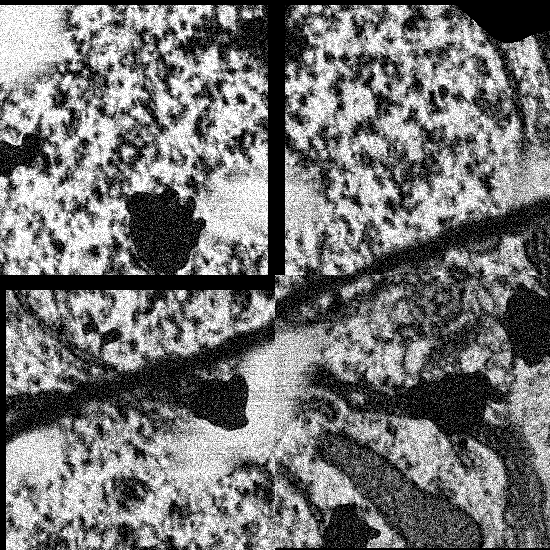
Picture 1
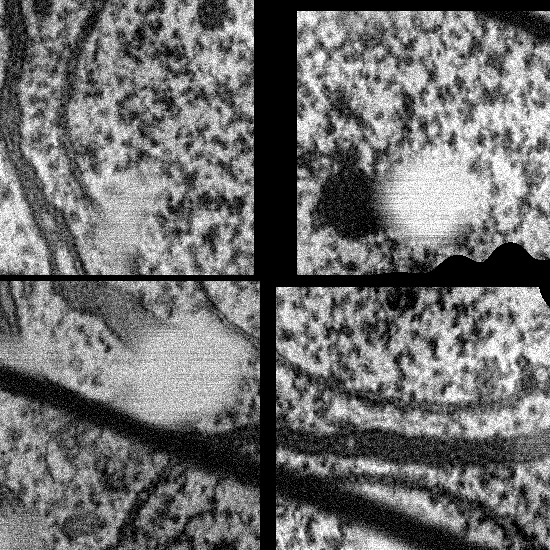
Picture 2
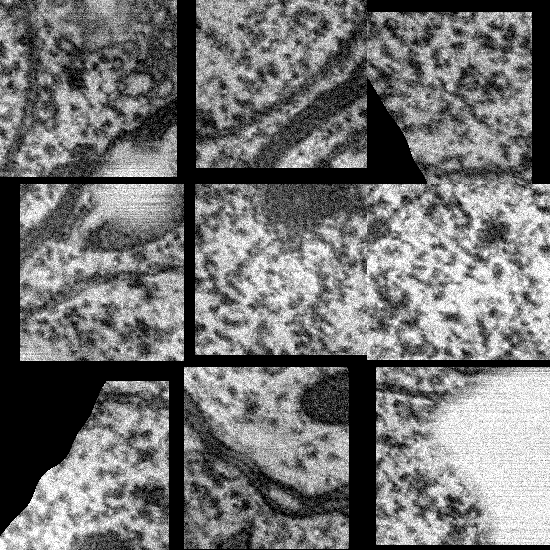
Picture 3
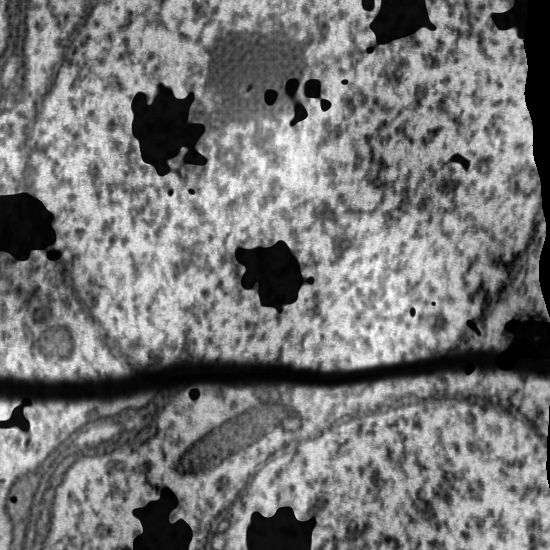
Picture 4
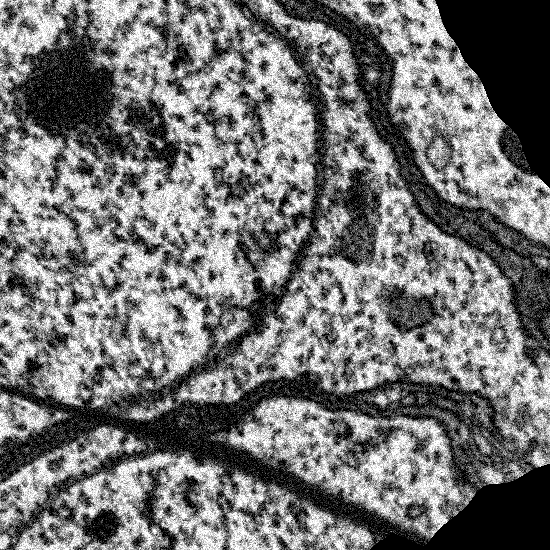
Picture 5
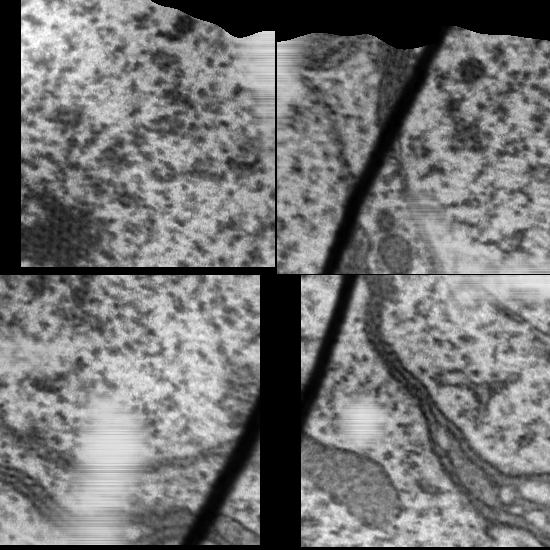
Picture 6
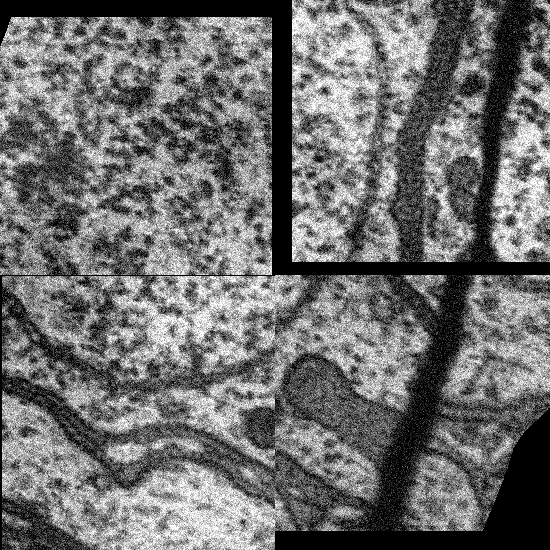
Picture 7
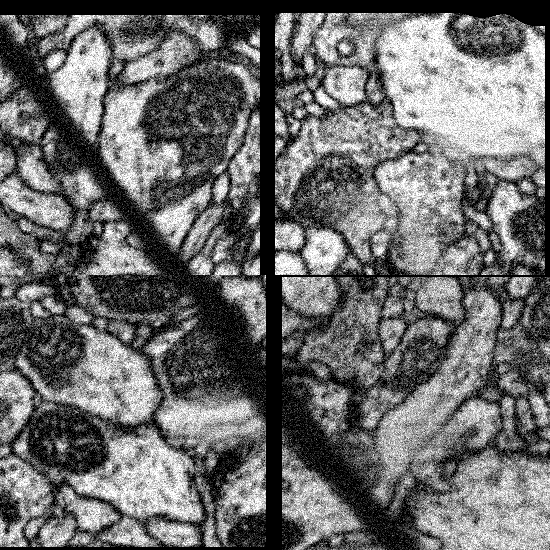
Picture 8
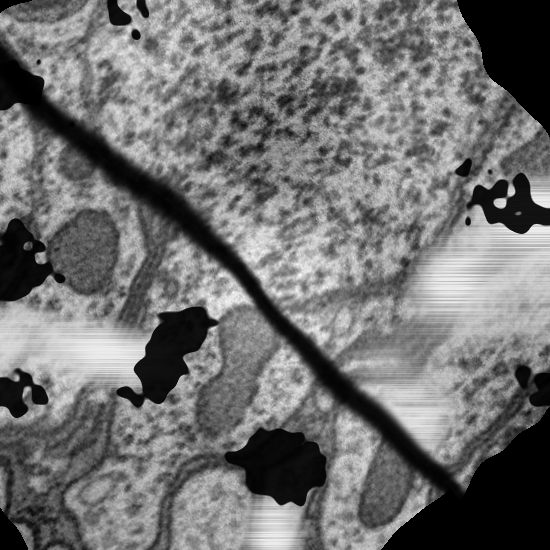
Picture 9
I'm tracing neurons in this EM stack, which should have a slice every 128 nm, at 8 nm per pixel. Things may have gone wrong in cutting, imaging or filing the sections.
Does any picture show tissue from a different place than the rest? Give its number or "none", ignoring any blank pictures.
8

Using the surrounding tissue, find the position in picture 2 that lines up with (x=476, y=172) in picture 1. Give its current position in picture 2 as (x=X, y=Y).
(x=106, y=90)

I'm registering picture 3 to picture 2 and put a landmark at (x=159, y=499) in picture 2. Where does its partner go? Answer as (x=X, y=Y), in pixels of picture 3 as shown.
(x=24, y=45)

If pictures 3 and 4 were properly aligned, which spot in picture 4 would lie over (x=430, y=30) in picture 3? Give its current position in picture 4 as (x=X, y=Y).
(x=421, y=163)

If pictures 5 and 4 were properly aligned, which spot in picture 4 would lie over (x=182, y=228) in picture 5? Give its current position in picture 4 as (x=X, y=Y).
(x=215, y=257)

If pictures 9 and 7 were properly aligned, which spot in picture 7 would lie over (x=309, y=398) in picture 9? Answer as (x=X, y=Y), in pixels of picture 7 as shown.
(x=294, y=460)

